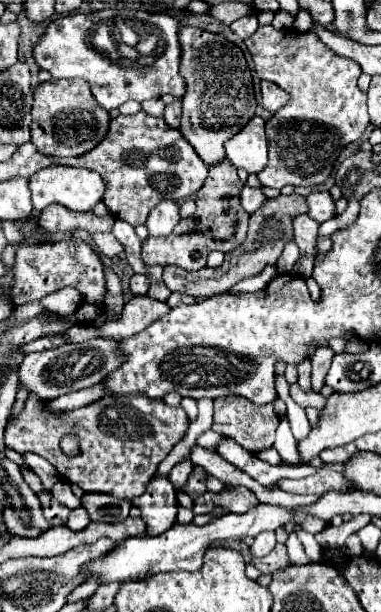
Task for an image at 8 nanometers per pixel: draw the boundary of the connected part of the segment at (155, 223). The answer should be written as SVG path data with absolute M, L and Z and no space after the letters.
M164 199L150 213L146 227L152 237L162 237L162 235L170 235L178 223L180 223L180 205Z

